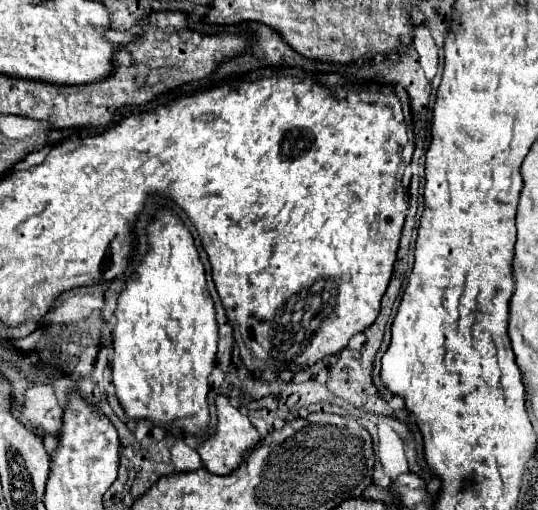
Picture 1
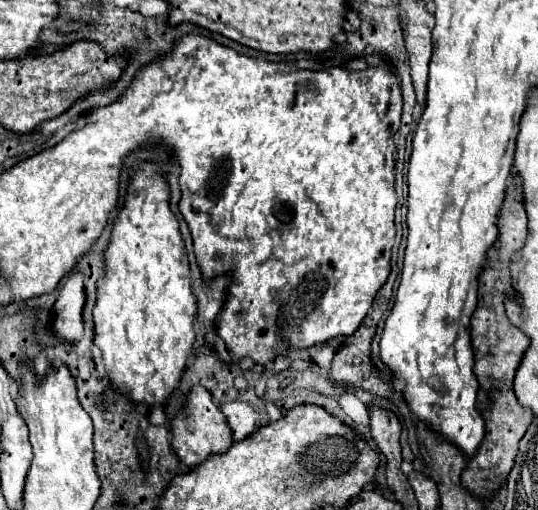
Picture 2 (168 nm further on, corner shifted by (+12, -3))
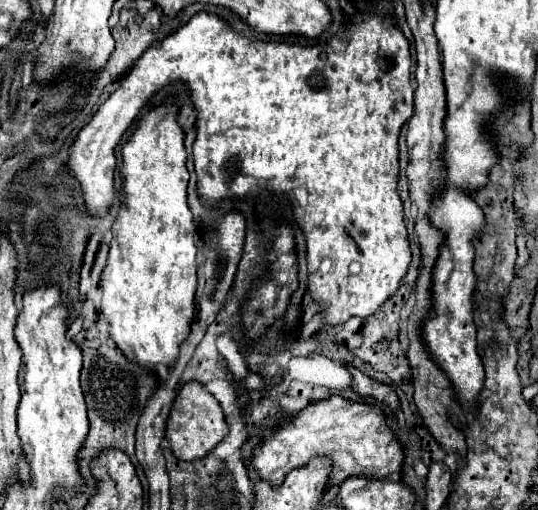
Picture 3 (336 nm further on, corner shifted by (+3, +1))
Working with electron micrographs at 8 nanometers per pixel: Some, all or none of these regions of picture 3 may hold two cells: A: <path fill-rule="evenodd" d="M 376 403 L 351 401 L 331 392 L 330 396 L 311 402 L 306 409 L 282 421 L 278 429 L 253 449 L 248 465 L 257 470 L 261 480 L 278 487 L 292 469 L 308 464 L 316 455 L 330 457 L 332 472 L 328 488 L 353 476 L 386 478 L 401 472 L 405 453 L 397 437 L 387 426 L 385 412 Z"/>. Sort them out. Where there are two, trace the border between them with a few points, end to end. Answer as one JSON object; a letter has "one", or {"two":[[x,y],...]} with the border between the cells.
{"A":"one"}

